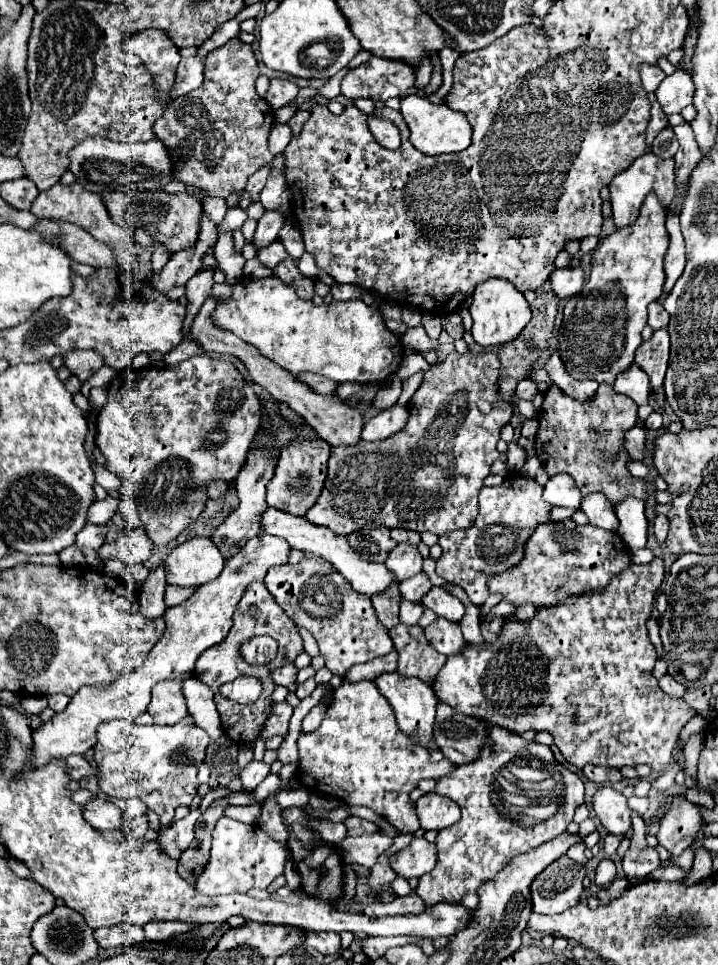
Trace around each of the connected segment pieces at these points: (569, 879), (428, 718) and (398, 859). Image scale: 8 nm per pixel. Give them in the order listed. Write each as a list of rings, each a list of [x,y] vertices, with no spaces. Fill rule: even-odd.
[[[568,856],[558,858],[530,884],[532,912],[558,914],[580,902],[584,892],[584,866]]]
[[[384,672],[380,676],[376,676],[374,684],[378,686],[380,694],[386,696],[386,700],[390,702],[390,706],[394,708],[394,716],[396,722],[400,726],[402,732],[406,732],[408,736],[416,738],[420,744],[424,744],[428,750],[434,750],[434,738],[432,738],[432,724],[434,724],[434,714],[436,714],[436,704],[438,698],[432,690],[430,684],[418,680],[418,678],[408,678],[402,676],[398,672]]]
[[[414,838],[412,844],[390,856],[392,870],[402,878],[420,878],[436,866],[436,846],[426,838]]]

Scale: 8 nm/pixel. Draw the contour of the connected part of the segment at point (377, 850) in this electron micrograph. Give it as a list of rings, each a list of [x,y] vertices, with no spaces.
[[[376,832],[376,834],[370,834],[370,836],[356,836],[356,838],[346,836],[338,844],[338,850],[340,850],[344,862],[372,868],[376,864],[378,856],[382,852],[386,852],[390,848],[390,844],[392,844],[390,836]]]

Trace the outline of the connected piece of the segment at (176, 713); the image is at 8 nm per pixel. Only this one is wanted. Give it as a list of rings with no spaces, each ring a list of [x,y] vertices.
[[[158,682],[158,684],[154,684],[148,714],[154,718],[154,724],[176,724],[182,718],[186,718],[188,710],[186,710],[186,700],[182,696],[180,682]]]

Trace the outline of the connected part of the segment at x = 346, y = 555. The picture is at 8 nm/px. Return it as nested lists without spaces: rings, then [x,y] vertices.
[[[268,508],[268,510],[262,514],[262,518],[260,518],[260,526],[262,526],[262,532],[264,532],[264,534],[284,538],[292,548],[298,548],[298,550],[302,550],[302,552],[306,552],[306,554],[314,554],[314,556],[320,556],[320,558],[328,560],[328,562],[354,586],[354,590],[360,592],[360,594],[368,594],[368,596],[382,594],[382,592],[386,592],[392,584],[398,584],[398,580],[394,578],[394,574],[390,574],[390,570],[386,570],[384,564],[372,564],[372,562],[362,560],[362,558],[350,548],[346,536],[334,534],[332,530],[328,530],[328,528],[324,528],[324,526],[310,524],[306,518],[298,518],[298,516],[286,514],[286,512],[282,512],[282,510]]]

